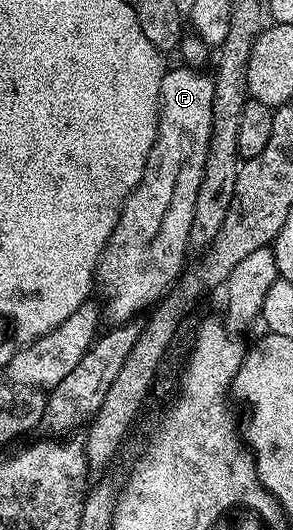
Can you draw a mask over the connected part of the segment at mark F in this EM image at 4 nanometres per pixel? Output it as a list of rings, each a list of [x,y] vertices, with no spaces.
[[[178,66],[168,67],[161,78],[159,95],[159,125],[157,138],[147,155],[147,165],[141,182],[127,195],[123,207],[119,209],[119,221],[105,250],[99,256],[94,279],[103,283],[103,296],[107,299],[105,316],[118,326],[136,319],[142,308],[148,309],[167,295],[178,281],[188,263],[187,239],[189,225],[193,223],[193,202],[197,202],[197,190],[201,186],[201,174],[205,174],[205,162],[209,154],[209,142],[213,134],[213,90],[214,79],[206,71]]]

